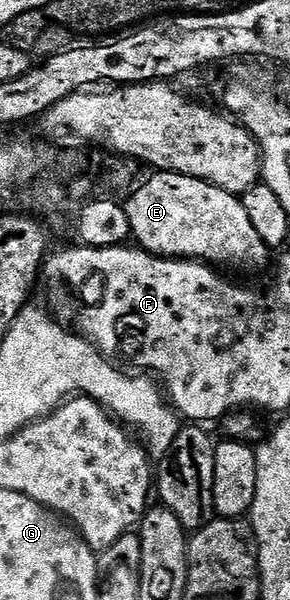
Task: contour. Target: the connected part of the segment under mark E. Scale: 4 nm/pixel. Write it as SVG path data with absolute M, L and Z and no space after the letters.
M154 171L149 175L151 177L142 186L139 184L124 201L131 238L146 252L157 257L213 263L218 267L265 267L266 260L272 257L271 250L266 248L264 239L260 239L256 227L248 220L248 211L244 211L239 194L179 173Z

